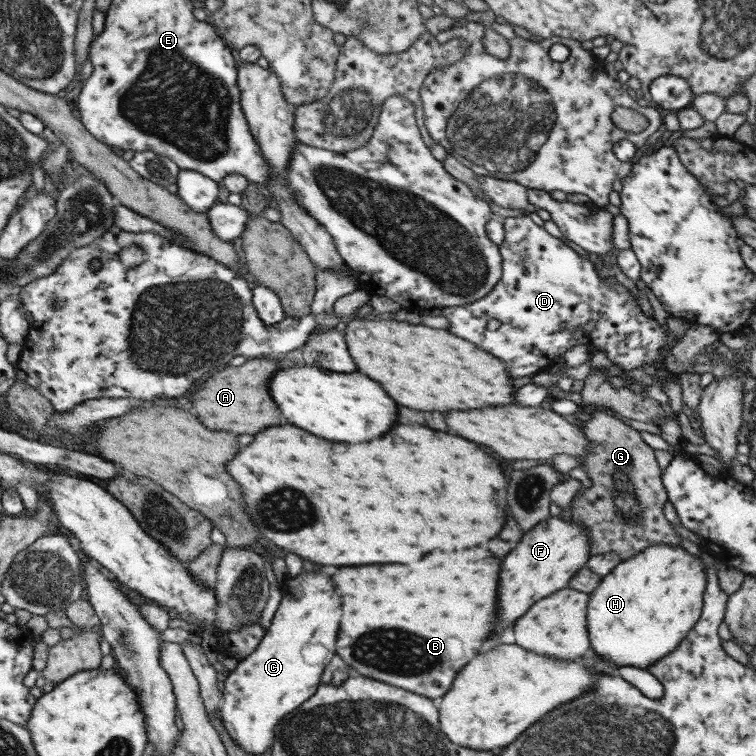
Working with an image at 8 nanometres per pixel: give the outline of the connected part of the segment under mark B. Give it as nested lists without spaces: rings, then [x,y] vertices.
[[[478,546],[470,548],[470,550],[456,550],[452,554],[432,552],[432,554],[426,554],[422,560],[418,560],[414,566],[384,564],[384,566],[346,566],[346,568],[338,568],[332,574],[332,584],[336,586],[336,594],[342,600],[342,620],[340,620],[340,634],[338,634],[338,640],[336,640],[336,654],[350,666],[353,674],[373,678],[438,701],[450,689],[450,685],[453,685],[452,678],[454,678],[456,664],[458,664],[458,668],[468,664],[478,654],[480,646],[490,636],[494,606],[496,606],[496,592],[498,592],[498,572],[500,572],[500,560],[492,558],[488,550],[478,548]]]

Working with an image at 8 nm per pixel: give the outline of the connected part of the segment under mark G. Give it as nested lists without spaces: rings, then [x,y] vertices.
[[[592,409],[590,412],[592,418],[584,424],[583,434],[592,447],[590,454],[581,461],[592,486],[580,487],[571,506],[571,520],[578,522],[587,533],[590,557],[616,553],[624,561],[648,546],[680,546],[673,524],[662,511],[669,498],[654,449],[644,442],[638,431],[627,426],[618,416],[592,412]]]

